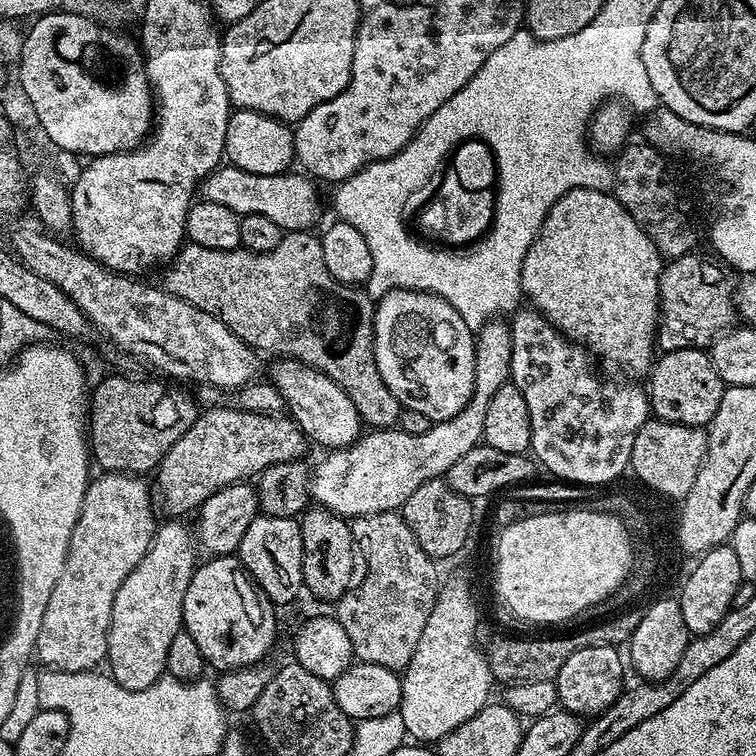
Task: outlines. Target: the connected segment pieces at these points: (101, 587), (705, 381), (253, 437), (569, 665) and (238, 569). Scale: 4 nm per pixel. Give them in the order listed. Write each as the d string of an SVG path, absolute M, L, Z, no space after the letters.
M104 472L100 477L93 479L86 490L86 498L82 502L82 510L78 514L78 522L72 531L70 538L70 546L66 554L66 566L62 570L62 574L58 578L58 582L54 586L54 594L50 594L50 602L46 604L46 614L42 614L42 630L38 630L38 638L36 639L35 655L40 656L41 665L57 668L60 672L90 672L97 666L105 663L108 655L108 631L110 630L110 614L114 610L114 594L118 594L118 586L122 586L122 582L126 582L126 578L130 574L130 570L134 570L134 566L138 566L138 562L142 562L142 558L146 554L146 550L152 544L152 540L156 537L156 529L158 527L158 519L156 520L156 512L152 509L152 500L154 504L154 492L143 475L133 474L130 472Z
M683 348L663 353L653 363L648 378L646 395L655 419L704 428L712 421L714 414L718 414L718 404L726 385L714 370L711 355L705 349Z
M212 406L201 411L194 426L170 446L155 469L158 500L164 503L165 517L180 518L183 512L198 510L210 498L231 484L251 481L278 462L301 459L310 448L295 420L284 414L267 416L235 406Z
M587 646L570 655L555 678L559 707L581 718L595 718L607 710L626 687L626 660L619 647Z
M239 555L213 556L205 561L205 564L204 561L197 563L196 573L190 578L190 586L186 586L186 598L182 602L183 631L188 632L194 642L198 642L198 650L202 650L205 665L212 667L213 664L216 670L229 672L261 663L276 640L277 609L256 587Z

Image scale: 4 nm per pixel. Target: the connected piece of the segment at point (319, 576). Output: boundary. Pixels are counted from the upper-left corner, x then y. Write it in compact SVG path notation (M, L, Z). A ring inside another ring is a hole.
M323 506L309 507L299 521L304 543L304 588L312 591L320 600L335 602L352 587L358 572L358 549L352 541L352 525L345 517Z

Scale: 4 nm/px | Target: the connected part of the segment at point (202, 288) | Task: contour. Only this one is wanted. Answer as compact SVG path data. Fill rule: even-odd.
M308 230L285 232L282 242L269 252L251 252L243 246L234 250L210 250L210 246L185 243L176 259L171 261L169 272L162 281L163 287L198 310L217 316L239 340L245 340L249 348L261 353L277 352L275 355L280 358L302 360L338 382L338 386L350 394L350 402L354 402L361 421L369 429L395 429L400 422L402 405L394 394L390 394L390 386L382 382L382 374L378 374L374 354L374 301L367 291L339 284L332 277L322 258L320 236L312 234Z

